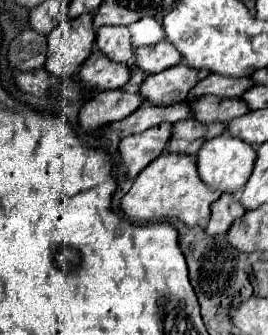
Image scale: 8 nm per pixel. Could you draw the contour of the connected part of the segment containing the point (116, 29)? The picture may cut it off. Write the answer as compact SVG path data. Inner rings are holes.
M106 26L98 30L96 36L96 46L98 50L106 52L106 56L114 62L126 64L128 58L132 56L132 40L130 40L130 30L122 26Z

